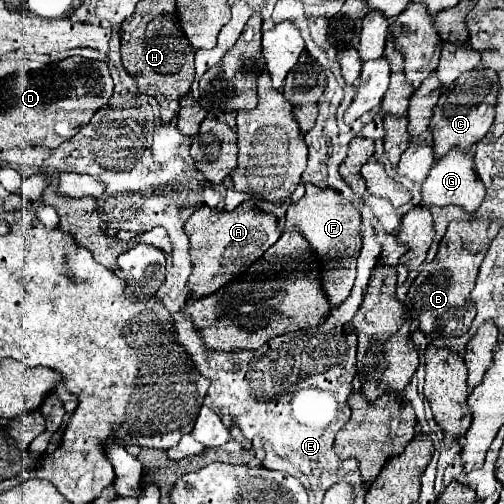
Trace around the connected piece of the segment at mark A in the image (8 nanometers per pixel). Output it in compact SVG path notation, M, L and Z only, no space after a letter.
M242 202L232 212L218 212L208 206L200 206L184 224L184 232L190 238L190 260L196 274L188 280L190 298L210 296L238 274L246 272L278 238L280 228L274 216L256 212L252 202Z

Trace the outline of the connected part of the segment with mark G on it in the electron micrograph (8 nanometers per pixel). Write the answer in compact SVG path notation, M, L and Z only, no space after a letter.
M458 150L446 154L442 160L436 160L434 168L430 170L430 176L422 184L422 202L426 206L438 206L438 208L456 204L456 206L462 206L468 214L476 212L486 190L484 190L484 184L478 180L472 166L474 166L474 156L462 154Z

